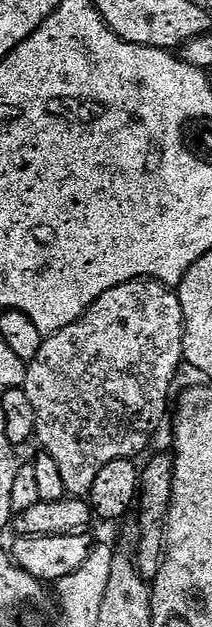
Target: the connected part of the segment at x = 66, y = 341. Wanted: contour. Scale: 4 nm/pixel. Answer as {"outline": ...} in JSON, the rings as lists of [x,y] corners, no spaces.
{"outline":[[[139,280],[137,282],[125,282],[108,292],[104,292],[86,311],[77,322],[73,322],[68,328],[60,332],[49,335],[43,341],[40,352],[36,352],[36,360],[32,360],[24,370],[24,389],[28,400],[32,400],[32,408],[36,412],[36,442],[42,445],[41,449],[56,460],[60,467],[60,477],[64,480],[64,488],[67,495],[86,496],[89,495],[92,484],[96,476],[112,460],[121,458],[137,459],[137,454],[145,455],[147,453],[146,445],[154,438],[154,433],[158,430],[158,425],[162,422],[162,417],[167,417],[168,406],[166,410],[166,401],[170,398],[170,385],[174,382],[174,373],[178,370],[178,365],[183,365],[182,341],[184,340],[184,324],[178,323],[178,313],[180,300],[177,293],[171,287],[165,286],[163,282],[153,280]]]}

